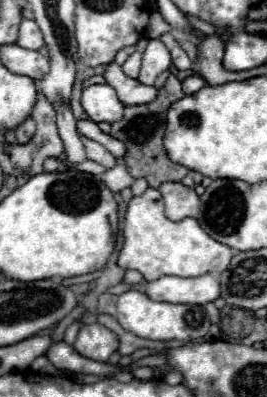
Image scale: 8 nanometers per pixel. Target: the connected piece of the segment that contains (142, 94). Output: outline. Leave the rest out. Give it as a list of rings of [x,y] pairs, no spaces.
[[[111,62],[105,70],[105,82],[109,86],[115,88],[117,98],[125,104],[125,106],[139,106],[139,104],[149,104],[153,102],[153,98],[157,96],[157,88],[155,86],[145,86],[129,76],[123,74],[121,66]]]

